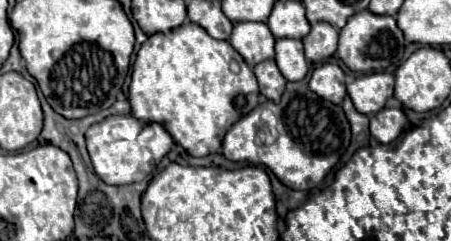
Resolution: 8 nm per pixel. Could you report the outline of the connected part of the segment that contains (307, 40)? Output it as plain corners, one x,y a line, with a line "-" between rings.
316,23
312,25
312,31
302,39
306,49
306,59
310,63
322,63
330,59
338,49
338,29
334,29
330,23

